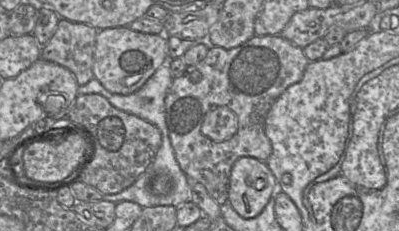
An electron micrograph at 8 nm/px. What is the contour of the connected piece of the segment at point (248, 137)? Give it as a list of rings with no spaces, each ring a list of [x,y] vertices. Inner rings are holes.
[[[280,34],[279,35],[266,35],[266,36],[257,36],[254,35],[252,38],[250,38],[245,43],[241,44],[240,46],[237,46],[232,49],[225,49],[222,47],[209,47],[208,53],[206,57],[198,62],[195,65],[188,66],[184,74],[180,77],[174,78],[172,81],[172,84],[168,90],[168,93],[165,98],[165,107],[166,107],[166,123],[169,131],[169,138],[171,140],[172,147],[175,152],[175,157],[181,167],[181,169],[184,171],[184,173],[187,175],[187,177],[192,182],[199,182],[201,183],[209,193],[209,195],[220,205],[228,202],[228,184],[229,184],[229,178],[231,174],[231,169],[233,164],[236,160],[238,160],[241,157],[254,157],[258,160],[266,162],[271,153],[272,153],[272,145],[269,140],[269,138],[265,134],[265,120],[266,116],[271,109],[273,103],[280,97],[280,95],[290,86],[297,82],[299,82],[305,72],[305,69],[310,61],[307,59],[306,55],[303,52],[303,48],[296,46],[295,44],[291,43],[290,41],[283,38]],[[195,71],[199,71],[201,73],[202,79],[200,82],[195,83],[191,80],[191,74]],[[220,106],[228,107],[231,111],[234,112],[238,119],[238,129],[236,134],[230,138],[229,140],[223,141],[223,142],[214,142],[208,137],[204,136],[201,132],[201,126],[204,121],[204,118],[206,114]]]

